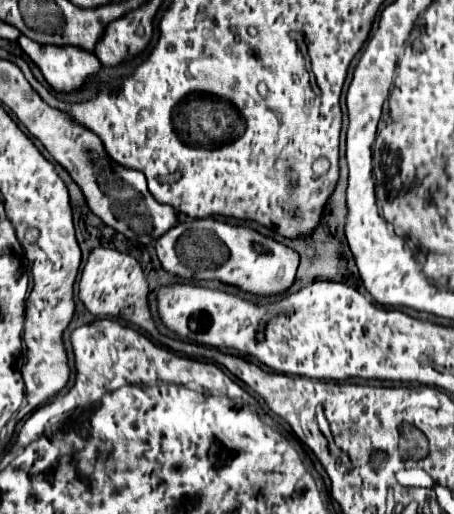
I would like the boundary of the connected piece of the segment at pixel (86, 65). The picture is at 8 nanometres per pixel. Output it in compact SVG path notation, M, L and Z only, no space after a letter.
M23 34L17 42L23 52L39 66L45 80L59 92L77 90L101 68L101 62L95 58L95 54L81 50L79 46L41 46Z

